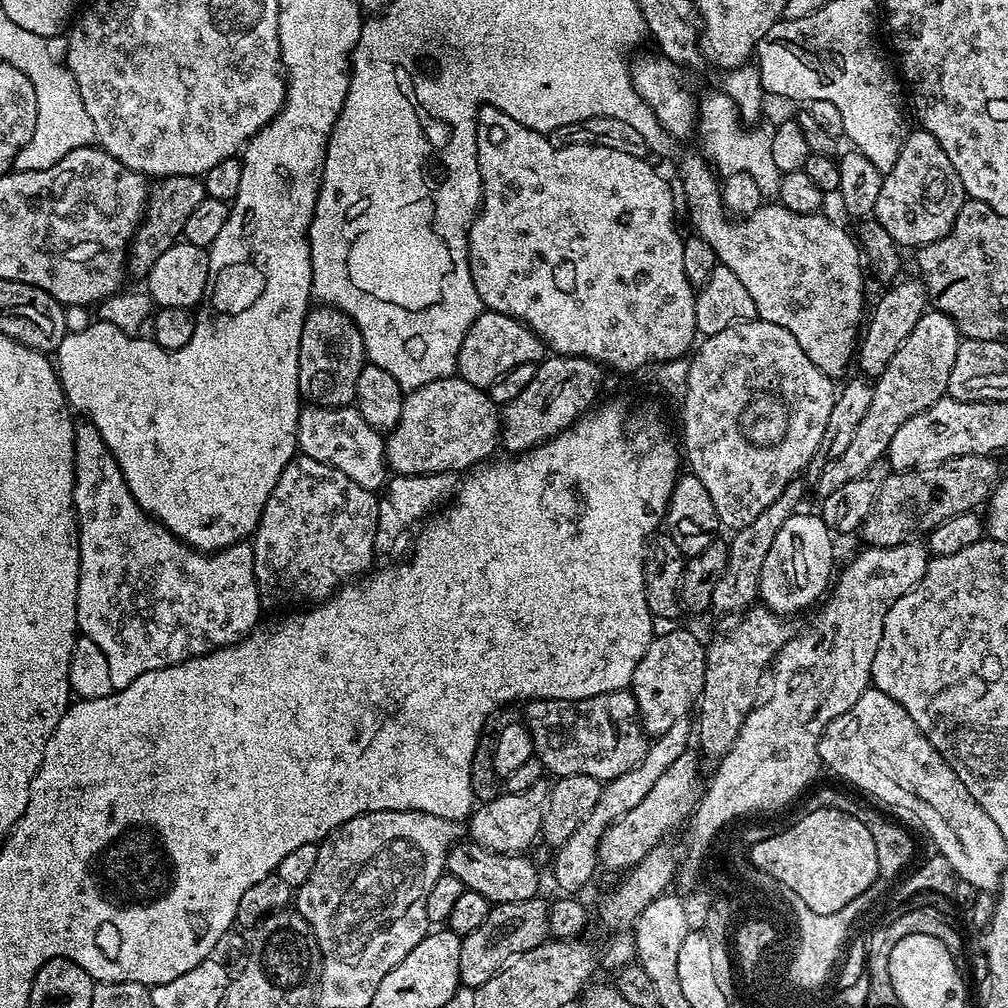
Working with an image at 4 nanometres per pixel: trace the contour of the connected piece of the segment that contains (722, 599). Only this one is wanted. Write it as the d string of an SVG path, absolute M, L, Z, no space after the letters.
M797 478L788 483L786 490L750 522L750 526L742 526L731 533L732 540L727 541L728 557L726 558L726 570L722 570L722 578L718 578L718 586L714 586L714 598L711 611L736 612L743 614L757 603L760 594L760 579L762 578L762 566L766 563L766 554L770 554L770 546L774 546L774 538L778 530L782 530L782 522L786 518L795 516L801 507L800 499L804 496L803 479Z

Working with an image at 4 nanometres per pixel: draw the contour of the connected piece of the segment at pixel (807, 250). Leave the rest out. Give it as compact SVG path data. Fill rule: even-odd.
M695 155L680 164L680 184L688 199L695 235L710 242L717 261L734 270L754 298L759 319L790 330L818 370L839 378L848 363L853 363L866 316L865 269L857 241L820 212L794 214L778 202L761 203L754 214L733 218L720 197L717 173L703 155Z

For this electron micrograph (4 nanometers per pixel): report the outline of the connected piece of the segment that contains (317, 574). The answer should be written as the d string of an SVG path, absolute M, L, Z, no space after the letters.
M303 454L297 455L286 470L282 470L282 478L278 478L274 490L270 490L251 541L254 576L261 593L292 604L288 606L315 606L333 596L338 588L367 573L373 567L372 556L376 552L379 505L376 492L366 490L354 482L354 478L342 474L342 470Z

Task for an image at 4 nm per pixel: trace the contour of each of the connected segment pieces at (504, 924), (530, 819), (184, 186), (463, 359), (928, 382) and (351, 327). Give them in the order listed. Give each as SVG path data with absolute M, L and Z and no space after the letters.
M537 896L524 902L508 902L493 905L490 914L477 930L463 937L459 950L459 976L461 985L470 990L480 988L514 957L526 950L544 944L549 935L547 901Z
M541 782L530 786L530 790L501 791L500 796L486 801L484 805L481 803L466 821L468 832L472 835L469 836L471 843L491 852L527 853L529 851L527 848L541 835L540 827L546 814L549 791L549 785Z
M166 176L151 185L148 203L144 205L144 218L132 235L128 246L126 272L129 277L147 277L149 270L158 262L158 257L166 254L170 246L183 237L186 218L194 214L198 202L205 198L204 181L199 176Z
M484 310L472 323L470 330L466 330L466 338L462 338L456 359L456 372L466 382L470 382L470 386L487 390L494 378L502 378L506 370L514 370L514 366L537 365L545 356L544 341L539 340L522 321L506 314Z
M928 310L922 318L918 318L918 326L914 326L910 338L902 342L898 354L890 358L882 375L875 377L870 410L866 410L866 418L858 422L854 438L850 438L846 450L842 450L838 458L825 462L819 476L815 477L817 497L834 494L838 486L846 486L846 482L854 482L859 476L868 473L874 462L885 459L890 438L894 438L902 422L934 406L934 402L945 399L950 382L950 369L954 366L961 339L959 329L946 314Z
M312 306L304 316L302 342L298 350L298 386L301 397L318 408L346 408L355 401L358 374L364 369L366 357L358 326L342 310L327 306Z

